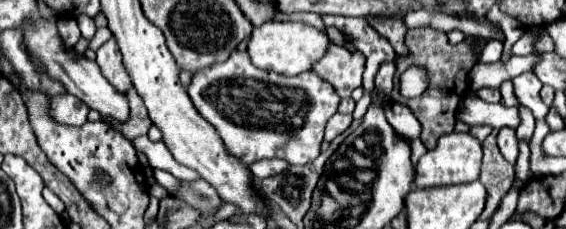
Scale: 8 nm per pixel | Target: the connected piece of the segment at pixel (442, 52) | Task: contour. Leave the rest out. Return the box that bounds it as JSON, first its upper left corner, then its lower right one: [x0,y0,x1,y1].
[390,27,474,151]

